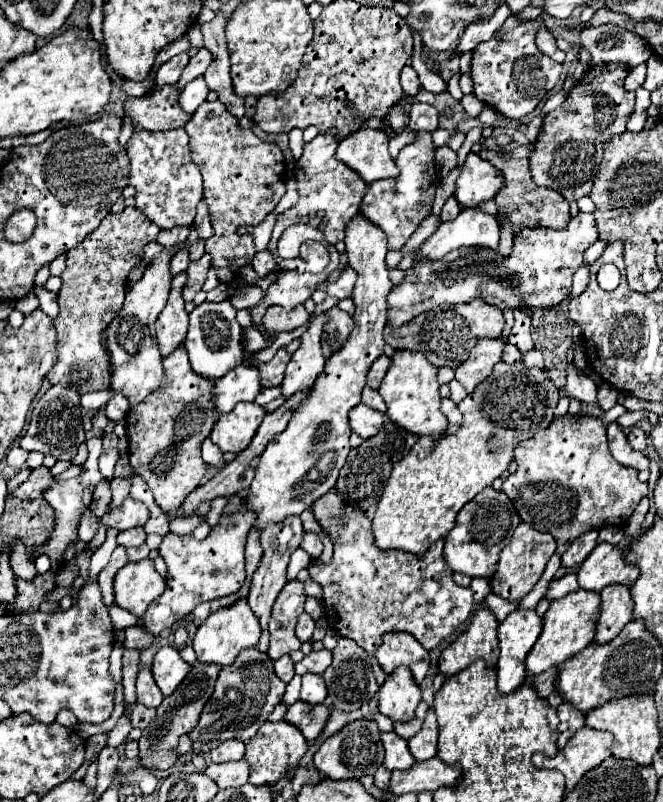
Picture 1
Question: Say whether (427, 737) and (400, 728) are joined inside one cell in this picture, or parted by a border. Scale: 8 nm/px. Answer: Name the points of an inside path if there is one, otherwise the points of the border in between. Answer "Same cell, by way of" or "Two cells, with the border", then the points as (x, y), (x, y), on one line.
Two cells, with the border (408, 740), (411, 739), (411, 737), (414, 737), (421, 730), (421, 727), (425, 722), (427, 711), (430, 708)

